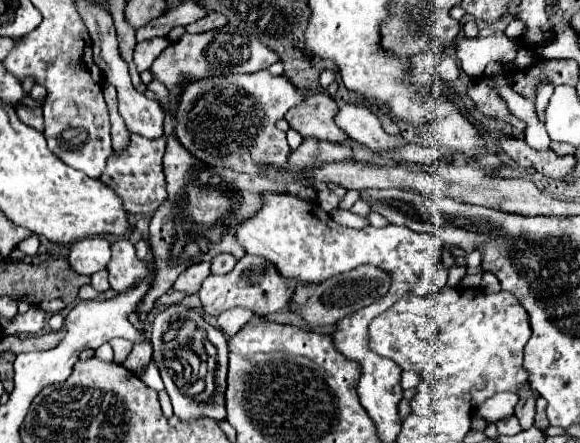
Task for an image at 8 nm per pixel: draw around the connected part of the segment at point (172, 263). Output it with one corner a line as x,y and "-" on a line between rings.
175,136
167,138
167,152
163,158
163,172
167,178
167,200
155,210
149,228
149,246
153,260
153,284
145,298
139,302
137,316
151,312
155,300
163,296
177,276
191,264
213,260
221,252
231,252
237,260
243,256
243,246
235,240
235,228
251,218
263,206
267,192
283,192
299,198
313,200
317,194
309,184
275,184
265,178
239,174
231,168
207,166
193,158

